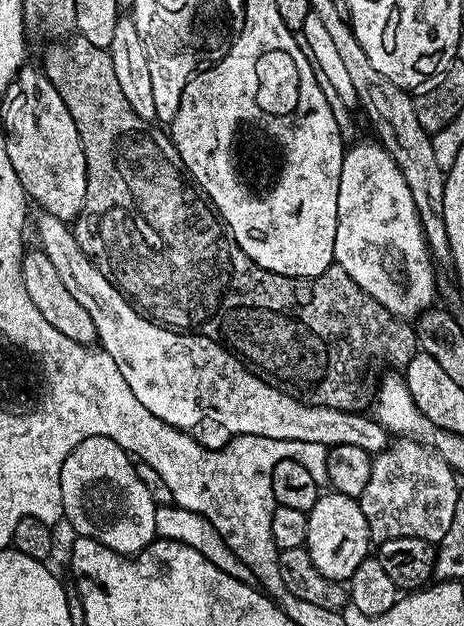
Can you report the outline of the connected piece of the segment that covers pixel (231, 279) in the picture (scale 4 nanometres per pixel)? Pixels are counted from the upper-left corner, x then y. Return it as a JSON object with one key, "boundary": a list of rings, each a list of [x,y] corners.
{"boundary":[[[80,35],[70,36],[64,43],[46,44],[45,47],[43,72],[59,91],[63,103],[67,103],[67,111],[71,111],[71,119],[75,119],[75,127],[81,131],[81,146],[87,163],[87,199],[83,203],[83,211],[76,221],[72,222],[73,234],[81,250],[93,259],[94,263],[104,271],[105,276],[121,290],[121,294],[133,302],[150,321],[178,331],[201,334],[207,339],[213,340],[240,358],[266,383],[274,385],[295,400],[302,401],[303,404],[356,410],[358,408],[357,400],[361,397],[361,388],[365,385],[365,372],[368,371],[372,361],[386,361],[389,367],[408,365],[409,360],[419,349],[416,328],[408,320],[391,315],[391,311],[387,311],[387,307],[383,307],[383,303],[371,299],[371,295],[367,295],[367,291],[363,291],[357,286],[355,279],[351,279],[351,275],[347,275],[347,271],[332,264],[327,267],[327,271],[314,277],[288,277],[259,267],[245,255],[225,222],[221,220],[213,202],[201,189],[198,181],[189,174],[189,170],[185,168],[181,156],[177,153],[176,145],[168,136],[156,137],[149,130],[152,129],[150,122],[135,115],[135,111],[129,106],[127,99],[123,99],[123,87],[119,87],[119,78],[115,76],[115,65],[110,62],[111,55],[108,49],[95,47],[95,43],[87,43],[87,39]]]}

